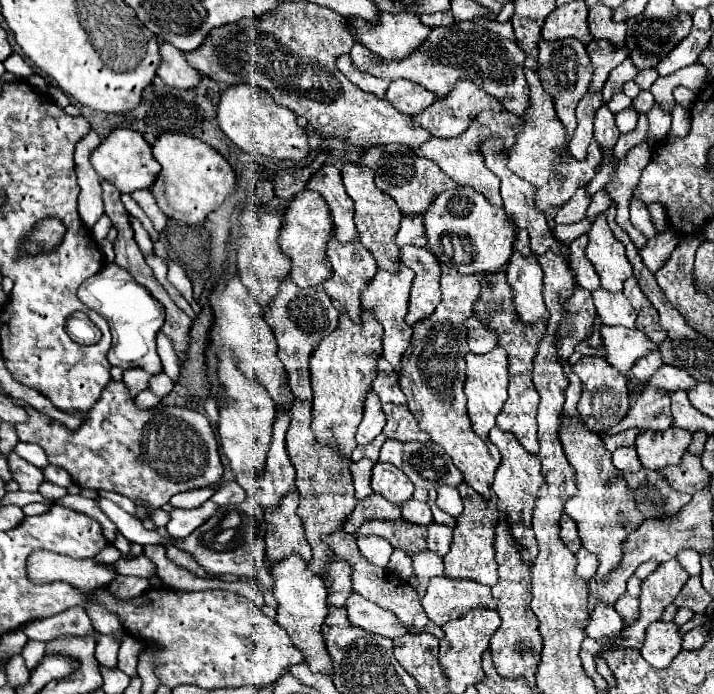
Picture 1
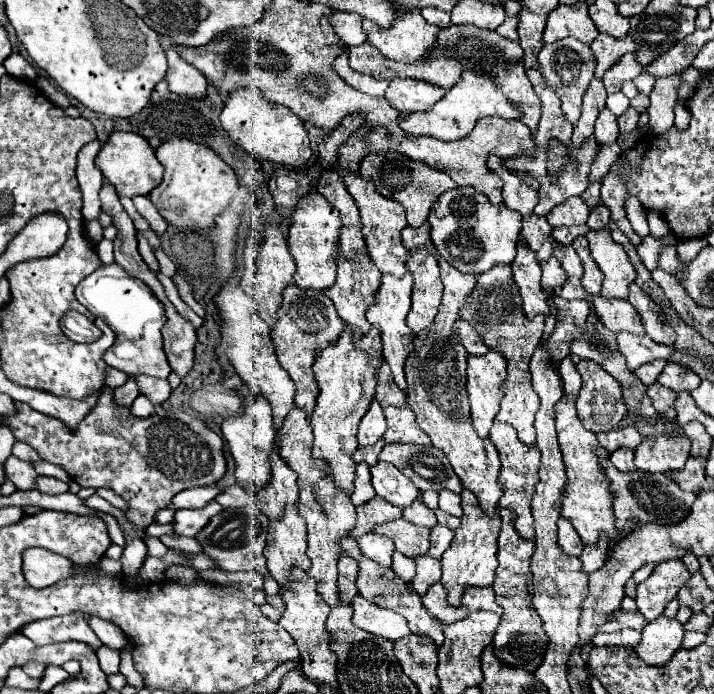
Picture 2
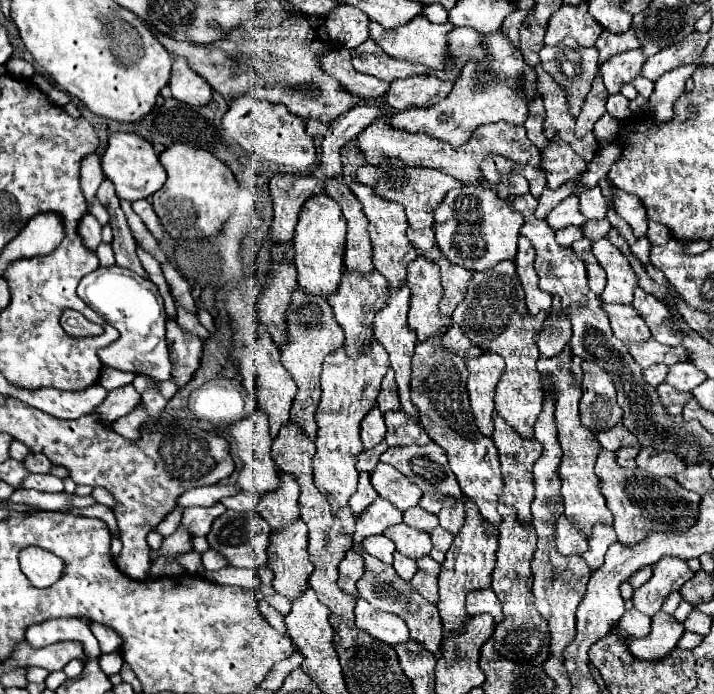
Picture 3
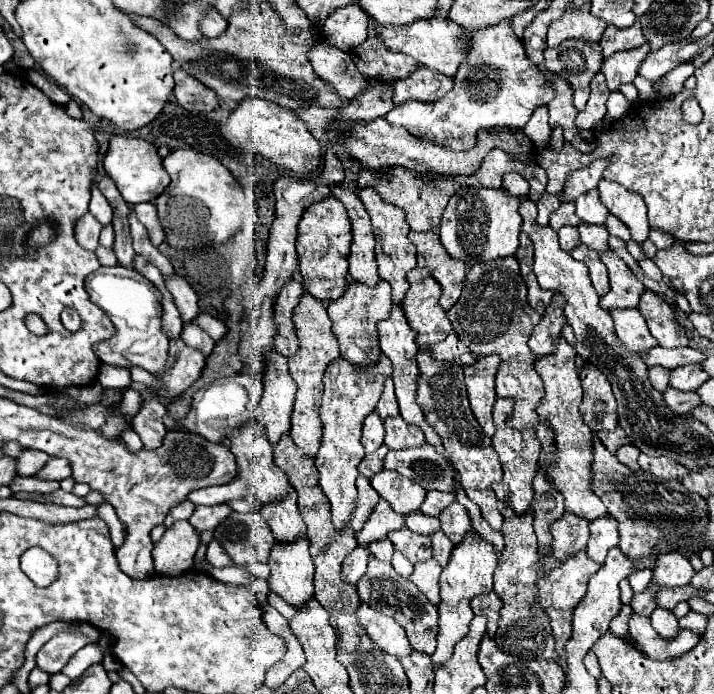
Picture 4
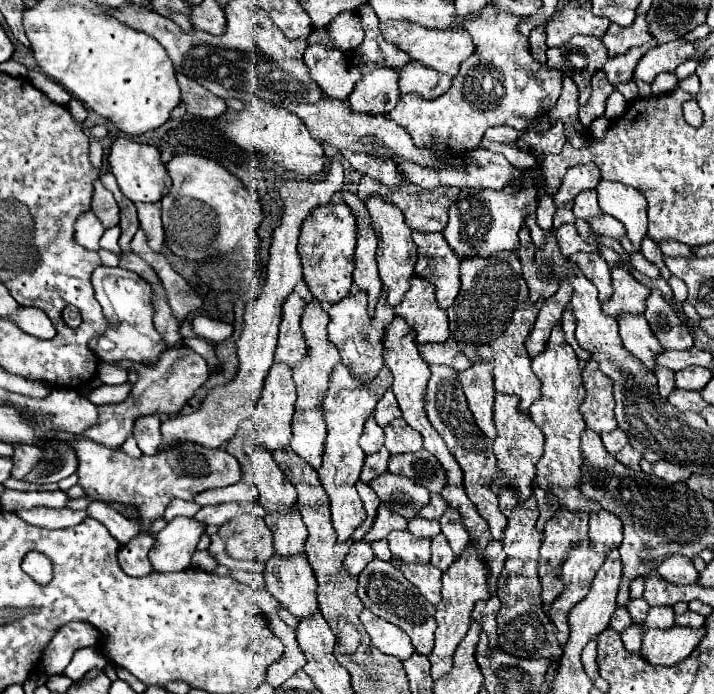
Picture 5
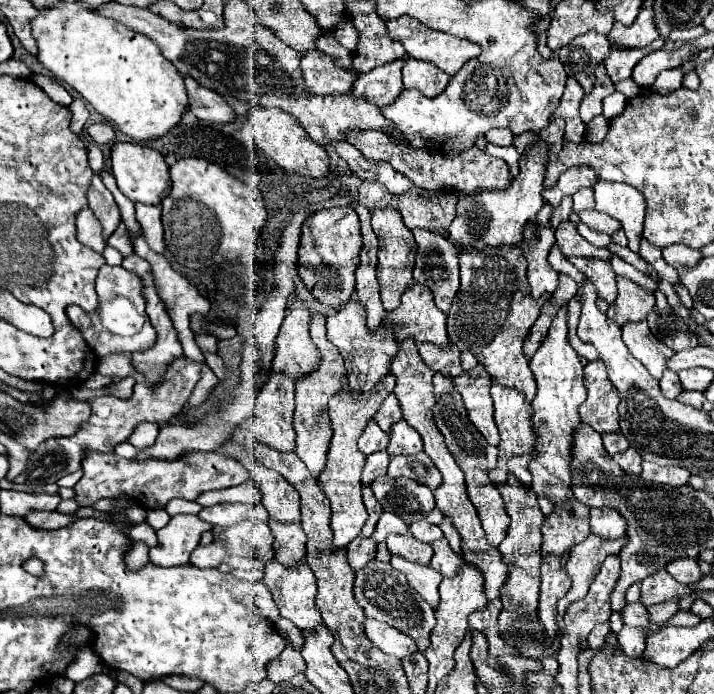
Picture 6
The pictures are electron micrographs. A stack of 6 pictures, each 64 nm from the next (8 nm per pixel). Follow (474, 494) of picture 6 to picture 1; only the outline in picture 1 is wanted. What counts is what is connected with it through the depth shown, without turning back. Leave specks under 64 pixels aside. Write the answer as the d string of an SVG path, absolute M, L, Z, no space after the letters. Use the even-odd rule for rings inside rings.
M408 216L402 218L400 230L396 234L396 244L398 246L412 245L416 247L426 247L426 234L424 234L424 222L422 218L410 220ZM442 265L442 302L436 308L436 312L422 320L422 324L414 326L412 334L412 344L406 350L406 356L402 356L402 376L400 376L400 388L408 398L408 408L414 412L420 428L430 434L432 442L442 446L444 452L452 458L454 466L462 472L464 482L472 486L482 498L490 500L494 496L492 492L492 482L494 482L494 472L500 464L498 448L492 446L490 440L482 440L478 434L474 434L472 424L468 420L466 412L466 396L464 396L464 380L466 380L466 362L464 356L468 354L468 344L466 344L466 328L462 326L466 318L472 316L472 306L480 296L480 284L478 276L462 276L454 268Z

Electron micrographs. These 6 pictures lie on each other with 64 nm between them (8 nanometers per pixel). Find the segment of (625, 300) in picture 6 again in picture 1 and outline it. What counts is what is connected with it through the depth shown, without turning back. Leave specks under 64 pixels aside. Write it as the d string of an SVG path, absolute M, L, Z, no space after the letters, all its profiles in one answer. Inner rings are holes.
M600 216L590 232L588 232L588 248L586 256L592 260L596 272L600 274L602 288L608 292L622 292L624 280L628 280L634 272L630 262L626 260L622 244L614 238L606 224L606 216Z

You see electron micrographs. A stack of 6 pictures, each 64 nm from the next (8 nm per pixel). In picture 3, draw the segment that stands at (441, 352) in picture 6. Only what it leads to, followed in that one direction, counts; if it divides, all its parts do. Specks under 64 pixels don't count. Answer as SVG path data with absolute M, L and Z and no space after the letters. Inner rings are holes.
M456 324L444 334L442 344L444 344L444 350L454 350L454 352L458 352L462 358L466 358L466 360L484 354L484 352L480 352L478 348L474 348L474 346L466 340L466 334L464 334L462 328L458 328Z

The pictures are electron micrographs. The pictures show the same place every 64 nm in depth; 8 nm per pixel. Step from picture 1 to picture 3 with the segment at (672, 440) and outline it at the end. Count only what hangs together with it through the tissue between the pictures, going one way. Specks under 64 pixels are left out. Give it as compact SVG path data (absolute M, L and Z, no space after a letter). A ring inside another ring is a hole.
M640 448L636 464L638 464L638 468L642 468L654 476L676 476L686 468L686 464L678 456L674 456L674 452L672 454L650 452L648 448Z

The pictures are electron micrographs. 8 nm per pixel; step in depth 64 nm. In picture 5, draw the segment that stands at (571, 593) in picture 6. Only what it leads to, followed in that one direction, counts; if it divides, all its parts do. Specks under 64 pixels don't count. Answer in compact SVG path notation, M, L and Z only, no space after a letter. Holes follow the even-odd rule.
M586 539L571 550L562 566L562 582L566 584L566 590L550 604L548 614L556 626L556 638L560 644L568 640L570 608L586 596L598 568L604 564L607 557L607 554L592 552L589 546L590 540Z

